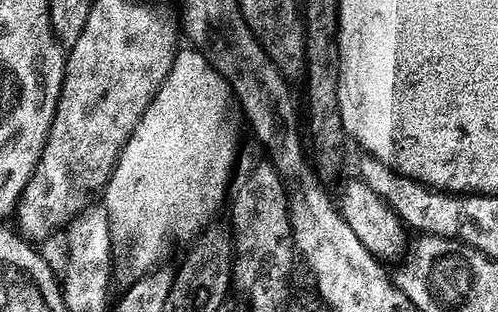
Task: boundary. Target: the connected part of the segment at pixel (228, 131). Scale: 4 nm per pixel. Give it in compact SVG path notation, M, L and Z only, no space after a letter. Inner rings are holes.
M194 48L180 49L176 53L170 72L165 76L163 83L159 85L159 91L153 96L149 108L145 108L141 120L133 128L131 135L127 137L127 143L123 146L123 151L121 151L119 158L115 162L113 172L109 176L106 186L101 191L101 197L103 197L101 199L101 205L107 211L109 228L111 229L111 245L116 255L127 255L127 266L132 270L132 275L143 276L156 269L162 263L159 261L166 256L167 249L171 246L171 238L175 236L187 238L190 234L192 236L198 235L200 232L206 230L208 226L212 225L214 218L211 217L222 206L224 209L225 199L228 197L229 187L233 182L233 171L237 166L237 155L240 153L239 122L241 126L241 118L237 113L237 102L233 97L231 87L227 85L227 81L211 67L209 60L204 54L200 54Z

